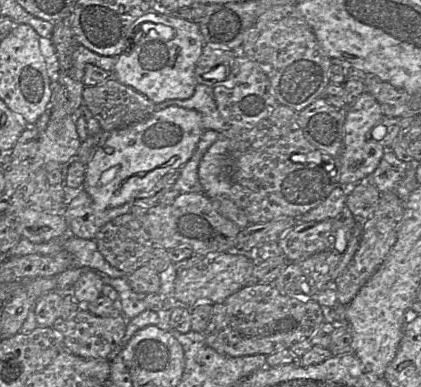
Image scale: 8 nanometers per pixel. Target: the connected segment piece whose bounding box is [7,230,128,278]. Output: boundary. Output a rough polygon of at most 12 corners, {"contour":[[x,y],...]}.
{"contour":[[71,231],[44,243],[21,238],[8,258],[66,250],[74,268],[89,267],[111,278],[128,275],[111,266],[94,239]]}

